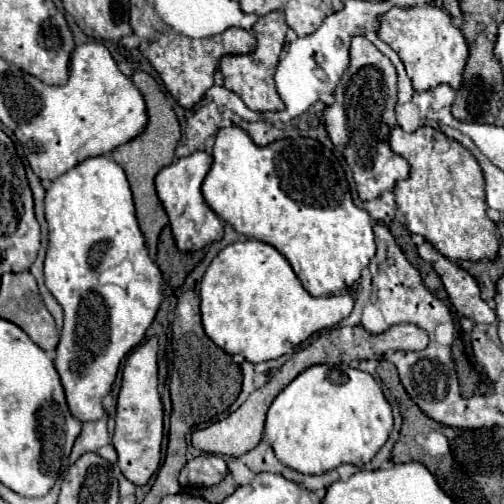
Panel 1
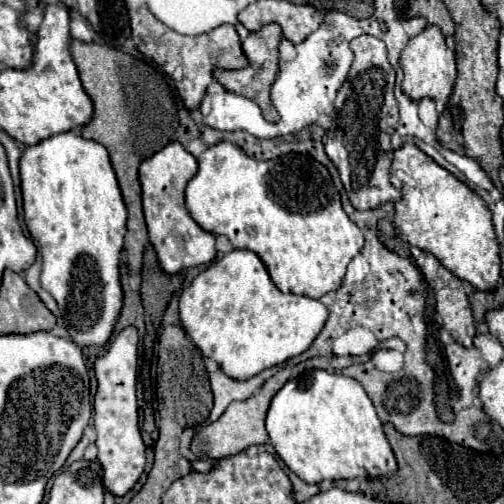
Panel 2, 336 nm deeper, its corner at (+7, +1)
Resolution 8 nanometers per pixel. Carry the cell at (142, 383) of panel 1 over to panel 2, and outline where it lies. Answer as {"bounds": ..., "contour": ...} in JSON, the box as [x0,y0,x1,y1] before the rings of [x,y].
{"bounds":[95,326,145,496],"contour":[[[127,326],[111,340],[107,352],[97,358],[97,394],[95,394],[95,430],[97,430],[97,460],[103,466],[103,486],[115,496],[125,496],[145,470],[145,442],[139,430],[137,412],[137,346],[139,334],[135,326]]]}

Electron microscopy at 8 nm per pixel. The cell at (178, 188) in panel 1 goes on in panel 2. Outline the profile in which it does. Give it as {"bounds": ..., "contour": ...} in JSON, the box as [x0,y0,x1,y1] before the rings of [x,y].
{"bounds":[139,142,215,274],"contour":[[[171,142],[139,168],[143,186],[143,212],[149,230],[149,240],[157,250],[161,268],[167,274],[177,274],[183,268],[199,266],[215,258],[215,236],[203,230],[185,208],[185,186],[197,174],[197,158],[189,154],[179,142]]]}

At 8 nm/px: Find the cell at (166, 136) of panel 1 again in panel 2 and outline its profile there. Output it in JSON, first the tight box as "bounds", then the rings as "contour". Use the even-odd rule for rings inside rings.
{"bounds":[71,40,179,274],"contour":[[[79,40],[71,42],[71,54],[77,64],[83,88],[91,96],[95,104],[93,118],[87,126],[83,126],[81,134],[87,140],[97,140],[103,144],[111,156],[111,164],[115,168],[121,194],[129,212],[127,222],[127,236],[125,236],[125,252],[127,252],[127,266],[131,274],[141,272],[141,260],[143,260],[143,248],[149,240],[143,208],[141,208],[141,184],[139,184],[139,164],[165,148],[179,126],[177,120],[177,108],[173,102],[173,90],[165,76],[159,76],[159,72],[149,66],[147,62],[137,62],[137,58],[109,46],[99,44],[83,44]],[[119,66],[119,68],[117,68]],[[121,70],[121,72],[119,72]],[[129,74],[141,74],[141,76],[129,76]],[[153,74],[153,76],[143,76]],[[157,74],[157,76],[155,76]]]}

